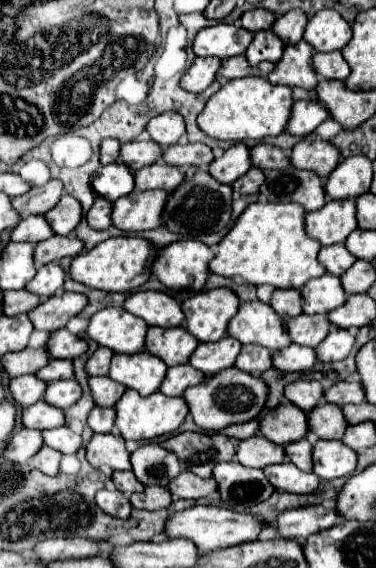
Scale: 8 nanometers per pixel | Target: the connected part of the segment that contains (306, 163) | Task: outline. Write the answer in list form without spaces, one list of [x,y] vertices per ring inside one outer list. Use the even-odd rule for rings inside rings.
[[[309,134],[295,144],[289,160],[297,170],[311,170],[317,176],[327,178],[327,174],[331,174],[331,170],[339,164],[339,154],[333,150],[331,142],[321,140],[317,134]]]

